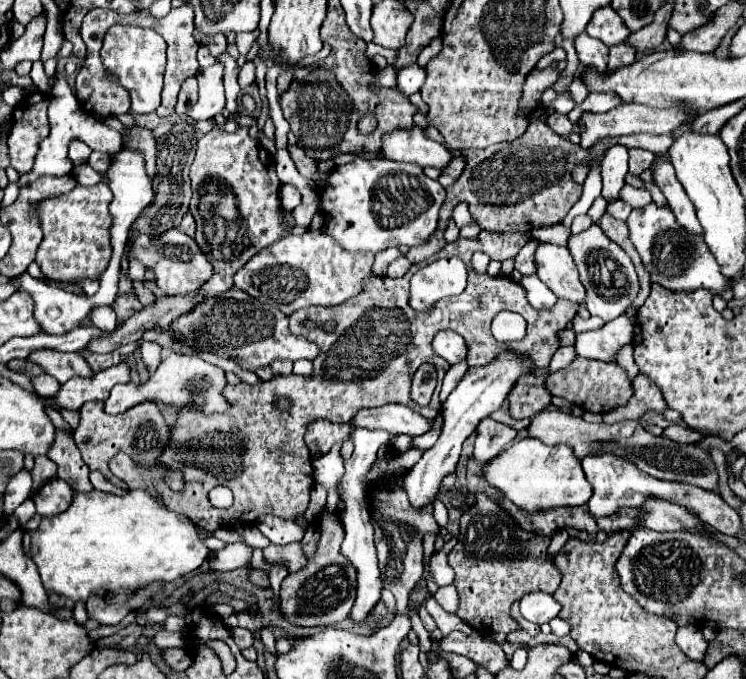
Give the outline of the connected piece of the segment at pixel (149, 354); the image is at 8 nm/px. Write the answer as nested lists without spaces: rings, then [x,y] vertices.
[[[143,342],[141,347],[142,361],[149,373],[154,373],[161,363],[162,347],[156,342]]]

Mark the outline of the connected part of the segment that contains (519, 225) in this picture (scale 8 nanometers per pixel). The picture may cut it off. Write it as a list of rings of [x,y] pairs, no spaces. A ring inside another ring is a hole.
[[[544,121],[532,123],[522,137],[518,137],[512,143],[498,143],[486,149],[468,149],[462,151],[462,155],[468,159],[468,165],[460,179],[446,189],[446,201],[440,209],[440,219],[438,219],[438,229],[430,235],[430,241],[426,241],[420,247],[412,247],[406,257],[410,263],[420,263],[434,253],[438,253],[444,247],[444,231],[448,225],[448,219],[452,217],[452,209],[456,203],[464,201],[470,205],[470,215],[474,215],[474,221],[480,225],[480,229],[492,231],[492,233],[528,233],[538,227],[550,227],[556,223],[562,223],[566,213],[572,209],[572,205],[580,199],[582,195],[582,185],[574,183],[572,171],[590,157],[590,149],[580,149],[578,143],[570,143],[568,139],[556,135],[554,131],[546,129]]]

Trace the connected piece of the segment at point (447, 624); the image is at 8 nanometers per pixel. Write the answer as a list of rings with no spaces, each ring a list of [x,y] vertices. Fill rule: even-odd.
[[[432,597],[426,601],[426,609],[428,609],[428,613],[434,617],[438,629],[440,629],[444,635],[448,635],[450,631],[456,631],[456,629],[462,631],[462,633],[466,633],[466,635],[472,633],[472,629],[470,629],[470,625],[466,625],[466,621],[462,621],[462,619],[456,617],[454,613],[444,611]]]

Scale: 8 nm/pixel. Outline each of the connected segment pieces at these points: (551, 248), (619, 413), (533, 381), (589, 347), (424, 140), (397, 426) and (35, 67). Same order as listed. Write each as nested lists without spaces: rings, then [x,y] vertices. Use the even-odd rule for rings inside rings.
[[[538,243],[536,249],[536,275],[552,289],[556,297],[584,303],[584,287],[578,279],[578,269],[566,247],[552,243]]]
[[[638,375],[632,383],[634,394],[626,406],[617,407],[603,414],[603,422],[608,424],[626,420],[639,420],[646,411],[663,413],[666,411],[666,401],[660,389],[644,375]]]
[[[548,369],[538,375],[524,375],[518,379],[516,387],[512,389],[510,401],[510,415],[514,419],[532,419],[540,411],[552,405],[552,393],[546,389]]]
[[[626,315],[606,323],[600,329],[576,335],[576,353],[586,359],[614,361],[624,343],[630,343],[634,335],[634,323]]]
[[[420,127],[388,133],[382,143],[382,153],[392,161],[414,163],[422,169],[444,169],[452,161],[452,153],[442,143],[428,139]]]
[[[382,405],[372,409],[360,409],[352,417],[352,425],[366,429],[384,429],[390,435],[406,433],[418,437],[432,427],[432,421],[424,419],[410,407],[404,405]]]
[[[42,61],[33,62],[29,77],[37,89],[42,93],[50,93],[50,90],[52,90],[55,84],[55,76],[52,78],[47,77]]]

